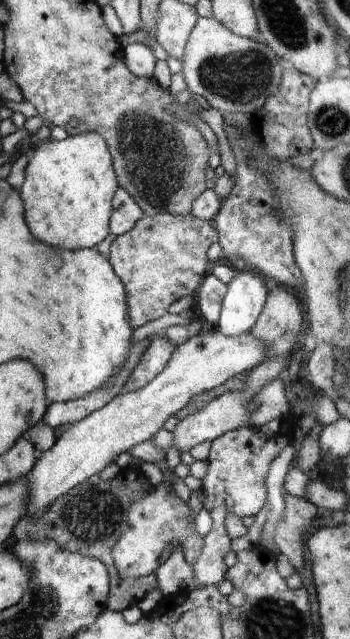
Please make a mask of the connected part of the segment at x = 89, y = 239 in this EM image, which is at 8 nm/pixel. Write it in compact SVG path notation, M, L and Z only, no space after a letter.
M95 132L68 135L59 141L49 138L40 144L19 188L30 232L40 242L66 250L94 248L102 242L110 233L113 196L120 187L112 162L106 141Z

